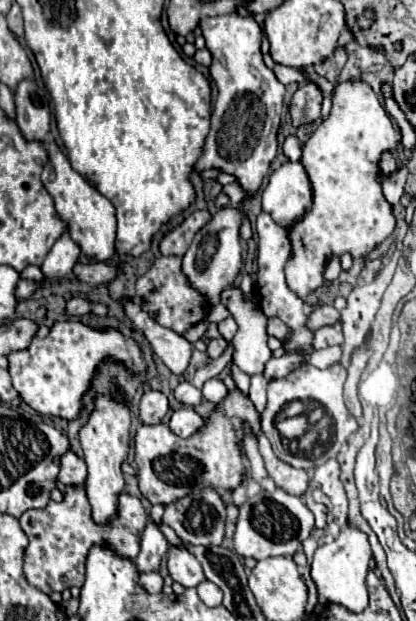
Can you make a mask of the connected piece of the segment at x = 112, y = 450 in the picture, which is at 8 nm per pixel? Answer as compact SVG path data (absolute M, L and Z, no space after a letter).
M101 396L97 400L97 410L91 414L89 424L81 428L81 448L85 452L85 462L89 468L85 490L93 510L93 522L103 526L115 518L119 510L119 494L123 494L125 490L121 464L127 462L129 456L129 430L131 430L131 418L127 404L113 402L107 396Z

